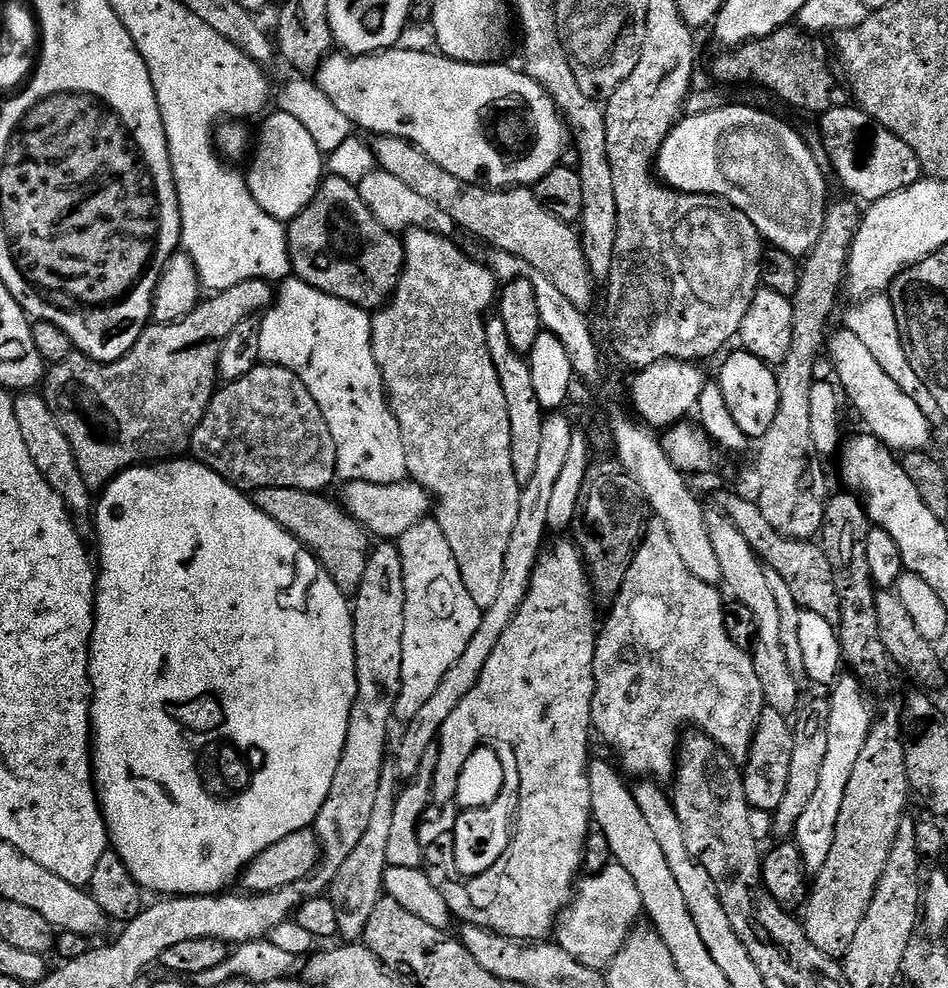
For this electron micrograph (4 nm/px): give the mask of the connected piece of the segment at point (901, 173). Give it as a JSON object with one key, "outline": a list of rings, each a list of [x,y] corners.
{"outline":[[[858,106],[830,110],[819,117],[818,124],[824,152],[849,197],[875,202],[914,186],[922,178],[918,154]]]}

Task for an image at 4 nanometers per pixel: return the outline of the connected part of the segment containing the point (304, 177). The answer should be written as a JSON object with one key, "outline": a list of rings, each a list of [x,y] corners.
{"outline":[[[279,110],[273,112],[273,116],[263,117],[260,141],[257,144],[255,141],[250,156],[252,165],[246,171],[246,179],[250,194],[254,194],[254,200],[268,214],[275,220],[291,222],[315,198],[326,175],[326,156],[320,151],[318,142],[310,136],[310,130],[306,130],[298,118]]]}

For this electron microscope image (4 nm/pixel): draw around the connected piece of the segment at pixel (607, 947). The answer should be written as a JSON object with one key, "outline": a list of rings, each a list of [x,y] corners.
{"outline":[[[613,862],[606,866],[606,870],[585,875],[579,881],[572,903],[559,925],[558,943],[570,958],[582,962],[582,966],[607,969],[613,958],[624,949],[628,936],[637,927],[636,919],[643,912],[642,894],[638,894],[634,878],[630,878],[620,864]]]}

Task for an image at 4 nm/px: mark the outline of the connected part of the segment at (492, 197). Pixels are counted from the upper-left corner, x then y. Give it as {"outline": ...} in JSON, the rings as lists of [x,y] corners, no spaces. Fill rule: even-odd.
{"outline":[[[376,136],[371,146],[379,171],[394,174],[394,178],[402,178],[402,183],[410,186],[410,190],[434,202],[438,210],[450,214],[461,233],[469,232],[482,243],[489,244],[489,249],[505,252],[524,261],[533,273],[554,282],[554,287],[566,294],[566,298],[570,298],[570,302],[578,306],[580,312],[591,313],[597,285],[586,262],[581,233],[573,225],[559,220],[554,213],[546,210],[531,187],[501,190],[467,184],[454,174],[448,174],[418,146],[397,136]]]}

